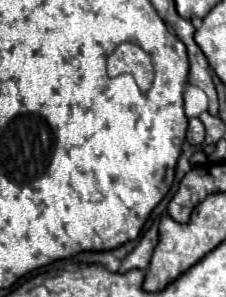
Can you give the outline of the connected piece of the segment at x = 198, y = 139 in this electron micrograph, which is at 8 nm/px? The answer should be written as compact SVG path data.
M190 118L188 122L188 134L186 134L188 144L200 146L204 142L204 124L198 118Z

